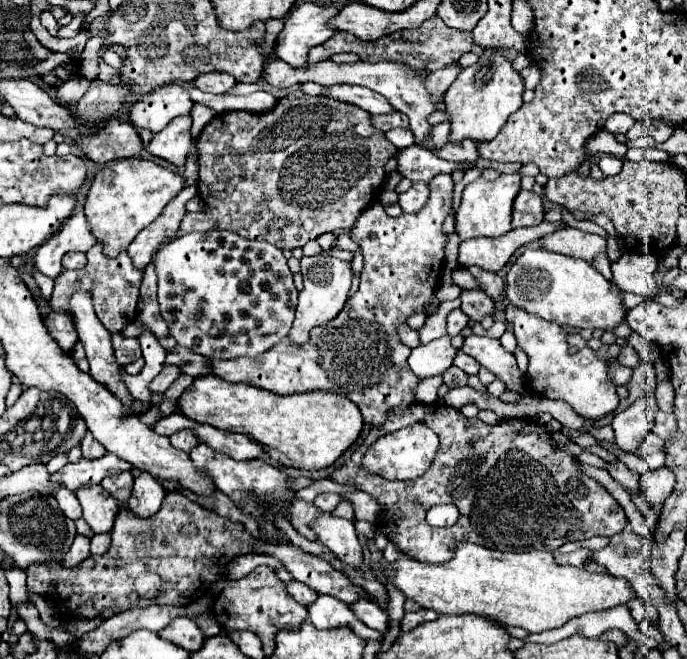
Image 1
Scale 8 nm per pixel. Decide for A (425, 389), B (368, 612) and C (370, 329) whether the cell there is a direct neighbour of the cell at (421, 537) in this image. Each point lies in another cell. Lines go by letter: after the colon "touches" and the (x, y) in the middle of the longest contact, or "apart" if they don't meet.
A: touches (426, 403)
B: apart
C: touches (390, 410)

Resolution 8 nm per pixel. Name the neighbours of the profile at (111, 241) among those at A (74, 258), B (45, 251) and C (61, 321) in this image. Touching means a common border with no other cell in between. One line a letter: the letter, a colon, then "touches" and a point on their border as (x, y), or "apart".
A: apart
B: touches (89, 226)
C: apart

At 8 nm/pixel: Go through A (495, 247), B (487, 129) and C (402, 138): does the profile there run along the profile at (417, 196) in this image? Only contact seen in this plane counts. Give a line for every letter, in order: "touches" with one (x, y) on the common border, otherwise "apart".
A: apart
B: apart
C: apart

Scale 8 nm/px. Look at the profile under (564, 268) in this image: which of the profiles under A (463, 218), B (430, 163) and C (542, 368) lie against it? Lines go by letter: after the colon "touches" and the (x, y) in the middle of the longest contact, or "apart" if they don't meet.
A: apart
B: apart
C: touches (537, 315)

